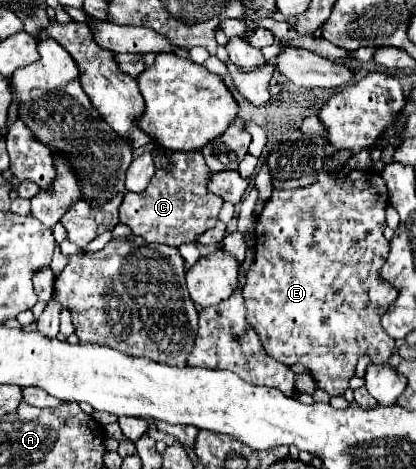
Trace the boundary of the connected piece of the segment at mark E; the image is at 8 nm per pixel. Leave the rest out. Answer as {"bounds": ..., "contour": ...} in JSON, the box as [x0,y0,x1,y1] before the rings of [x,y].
{"bounds":[245,167,399,397],"contour":[[[343,167],[331,173],[321,169],[313,177],[315,183],[309,187],[273,191],[265,203],[265,213],[259,213],[255,263],[245,283],[245,307],[247,321],[259,333],[267,355],[289,367],[295,363],[305,365],[317,387],[335,397],[347,391],[361,355],[369,355],[373,363],[389,361],[395,341],[381,329],[379,317],[391,307],[399,291],[379,277],[379,269],[385,265],[389,253],[389,241],[383,237],[389,193],[381,173]]]}

